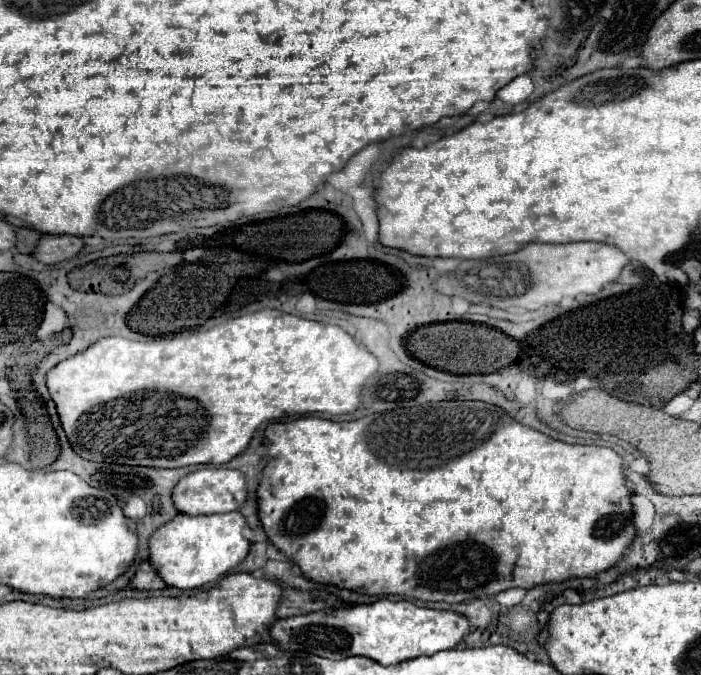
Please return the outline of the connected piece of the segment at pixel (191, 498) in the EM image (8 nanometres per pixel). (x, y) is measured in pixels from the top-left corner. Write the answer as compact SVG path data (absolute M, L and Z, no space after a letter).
M204 468L184 476L174 488L174 506L182 514L216 514L232 512L246 500L246 476L230 468Z

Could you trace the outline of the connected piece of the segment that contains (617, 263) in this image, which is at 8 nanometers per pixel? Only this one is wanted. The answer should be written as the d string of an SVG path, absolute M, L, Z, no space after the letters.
M574 242L574 244L528 244L522 250L504 256L504 260L526 264L532 276L532 286L524 296L516 298L516 304L534 310L546 304L560 304L564 298L576 298L578 294L596 294L604 286L618 282L624 266L630 258L618 248L604 242Z

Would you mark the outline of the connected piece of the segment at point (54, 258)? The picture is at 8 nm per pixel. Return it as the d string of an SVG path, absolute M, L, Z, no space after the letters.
M46 234L46 236L42 236L34 256L36 256L36 260L40 260L44 264L56 264L56 262L70 260L82 248L84 248L82 236L66 236L66 234L52 236L52 234Z

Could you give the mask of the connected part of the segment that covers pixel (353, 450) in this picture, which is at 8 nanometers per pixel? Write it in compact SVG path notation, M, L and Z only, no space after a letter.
M446 400L446 402L434 402L434 404L424 404L424 406L416 406L416 408L396 408L384 414L370 414L364 416L360 420L352 420L352 422L332 422L332 420L324 420L324 418L316 418L316 416L304 416L304 418L296 418L292 422L272 422L266 426L266 448L268 448L268 464L264 466L264 478L258 486L258 512L260 512L260 522L264 526L264 532L268 536L268 540L282 550L286 556L290 556L300 568L302 572L314 580L314 582L322 582L322 584L336 584L340 588L350 588L362 594L372 594L372 596L404 596L404 598L414 598L414 600L424 600L424 602L448 602L448 604L456 604L456 602L466 602L466 600L474 600L474 598L482 598L486 596L496 596L504 590L510 588L534 588L540 584L550 584L550 582L562 582L568 576L574 578L590 578L596 576L600 572L606 572L610 568L614 568L622 556L626 554L626 550L630 548L630 544L636 538L636 528L634 528L634 512L632 512L632 490L628 488L628 480L624 474L624 458L614 452L612 448L600 448L600 446L582 446L582 444L566 444L560 440L554 440L522 422L516 422L510 414L506 414L502 408L494 406L494 404L486 404L486 402L478 402L478 400Z

